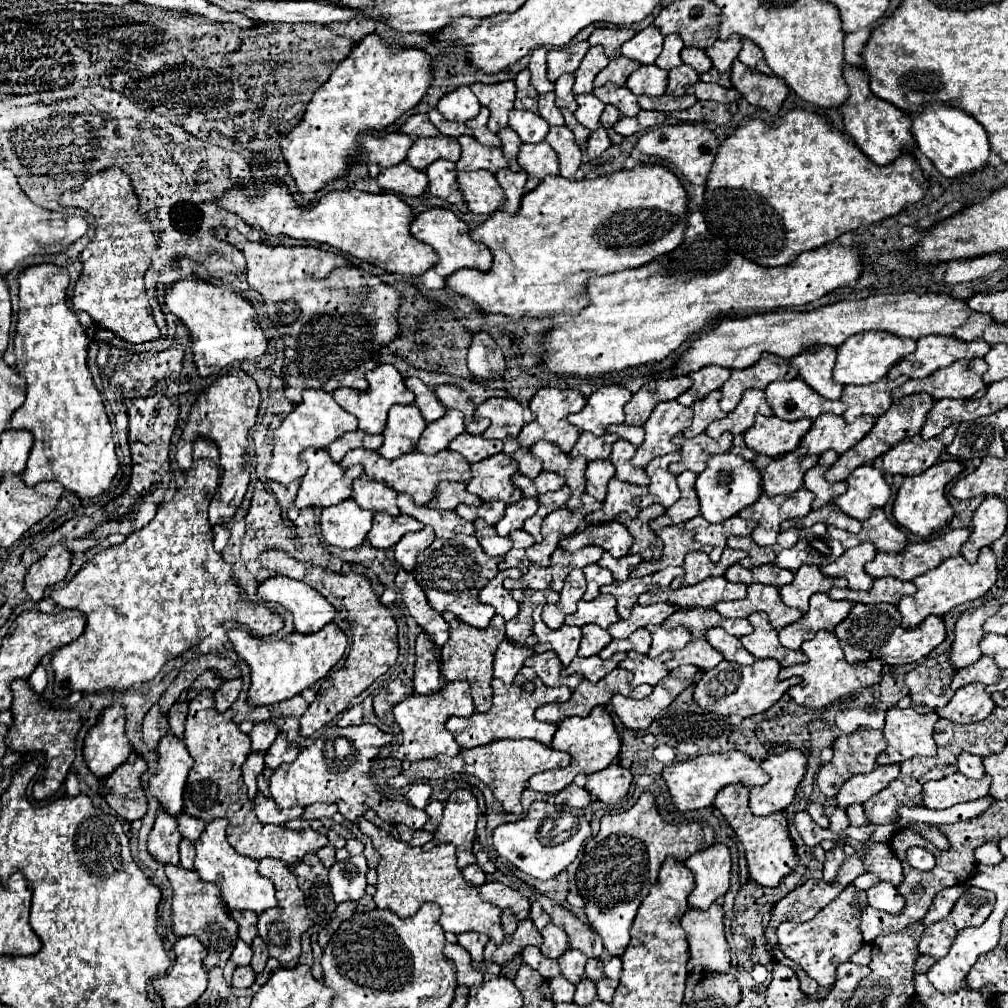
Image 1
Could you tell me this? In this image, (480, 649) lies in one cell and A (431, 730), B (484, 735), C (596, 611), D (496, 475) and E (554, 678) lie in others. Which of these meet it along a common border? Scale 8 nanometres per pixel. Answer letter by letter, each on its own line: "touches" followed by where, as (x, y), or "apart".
A: touches (469, 690)
B: touches (492, 699)
C: apart
D: apart
E: apart

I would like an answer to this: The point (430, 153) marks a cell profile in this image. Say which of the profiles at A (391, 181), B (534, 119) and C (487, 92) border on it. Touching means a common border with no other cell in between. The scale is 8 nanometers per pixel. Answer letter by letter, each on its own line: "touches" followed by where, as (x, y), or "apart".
A: touches (414, 167)
B: apart
C: apart

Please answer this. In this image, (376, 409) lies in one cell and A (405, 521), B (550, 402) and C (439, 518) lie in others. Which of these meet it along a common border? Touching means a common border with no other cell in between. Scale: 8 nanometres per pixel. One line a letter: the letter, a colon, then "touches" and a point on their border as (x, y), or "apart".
A: apart
B: apart
C: apart

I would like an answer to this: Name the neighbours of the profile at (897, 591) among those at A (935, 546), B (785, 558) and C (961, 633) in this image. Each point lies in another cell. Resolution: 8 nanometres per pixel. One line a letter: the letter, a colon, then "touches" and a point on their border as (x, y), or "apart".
A: touches (894, 577)
B: apart
C: apart

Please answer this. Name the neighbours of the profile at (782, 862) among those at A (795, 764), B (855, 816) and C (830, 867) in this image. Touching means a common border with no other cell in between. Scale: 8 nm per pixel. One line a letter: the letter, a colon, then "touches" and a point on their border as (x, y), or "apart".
A: touches (754, 813)
B: apart
C: apart

